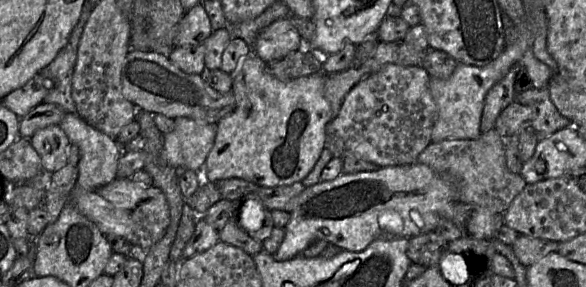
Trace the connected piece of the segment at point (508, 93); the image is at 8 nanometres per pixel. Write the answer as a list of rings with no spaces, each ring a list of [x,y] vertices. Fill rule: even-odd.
[[[521,60],[512,66],[507,74],[487,92],[481,116],[480,131],[484,134],[494,129],[496,120],[501,112],[515,100],[515,79],[521,67]]]

